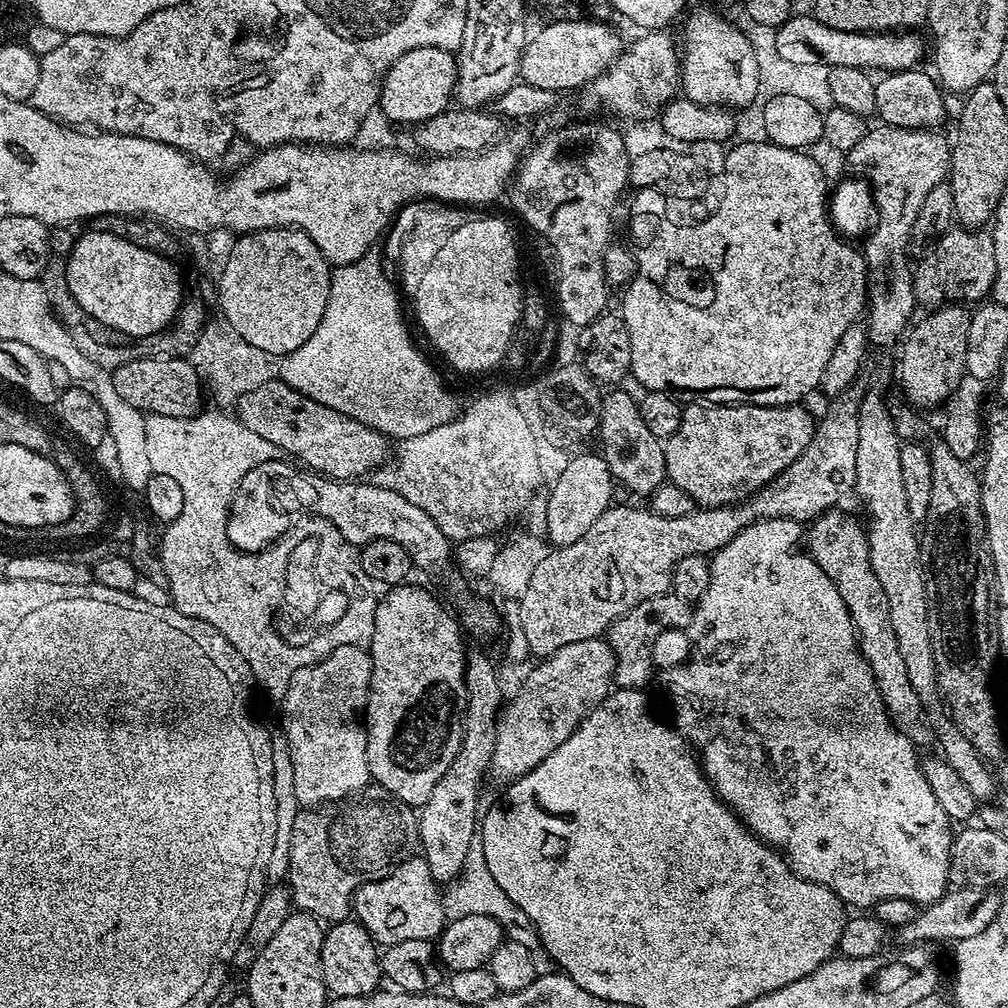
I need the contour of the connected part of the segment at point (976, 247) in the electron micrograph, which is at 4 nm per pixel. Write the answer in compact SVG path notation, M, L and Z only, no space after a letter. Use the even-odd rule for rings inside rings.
M961 226L953 227L939 237L932 253L919 265L915 265L912 281L917 305L932 310L945 302L956 302L967 290L968 284L987 285L996 277L994 262L994 242L984 230L969 230Z

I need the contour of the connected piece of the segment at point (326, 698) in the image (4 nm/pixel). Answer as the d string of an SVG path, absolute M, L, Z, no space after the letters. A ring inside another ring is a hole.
M338 646L324 660L308 663L290 678L283 700L279 701L280 716L289 742L290 759L294 770L294 793L305 809L331 800L344 800L370 784L368 774L368 729L362 719L368 702L368 687L372 673L372 658L367 647Z

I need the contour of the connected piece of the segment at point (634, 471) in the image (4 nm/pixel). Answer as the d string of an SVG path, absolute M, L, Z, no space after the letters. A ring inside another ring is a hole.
M622 388L605 393L601 399L601 416L598 437L602 449L600 454L607 463L613 479L632 491L633 495L649 497L653 491L667 481L665 474L665 452L663 443L651 434L642 420L639 403Z

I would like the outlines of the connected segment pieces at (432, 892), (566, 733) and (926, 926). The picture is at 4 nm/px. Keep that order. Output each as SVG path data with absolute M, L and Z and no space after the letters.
M422 858L405 860L386 878L363 884L358 889L354 916L380 946L410 942L410 938L435 941L446 923L441 885L432 877L430 866Z
M604 638L570 642L570 646L562 646L562 650L558 650L553 656L543 657L537 664L540 665L525 678L520 693L509 704L507 701L496 721L496 742L490 772L493 777L496 775L498 779L504 780L503 782L517 780L531 768L541 764L547 756L554 754L554 750L558 750L558 746L562 746L562 742L566 742L566 738L574 734L574 730L579 728L582 721L614 688L616 659L612 647Z
M955 888L944 893L941 900L927 905L917 911L914 922L906 922L906 926L895 929L894 940L900 946L927 944L936 940L952 940L959 942L966 938L974 938L974 934L982 934L982 930L993 927L1001 908L1002 896L992 888Z

